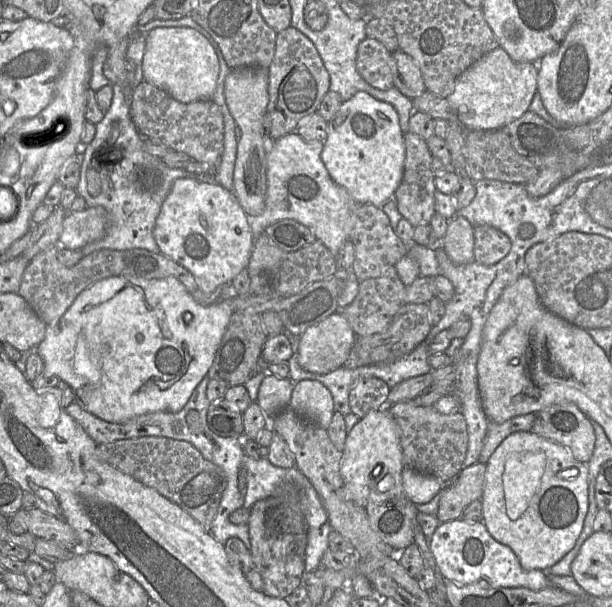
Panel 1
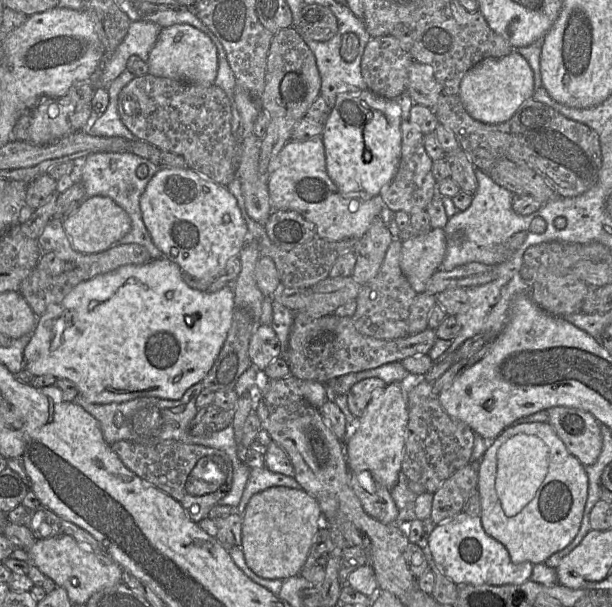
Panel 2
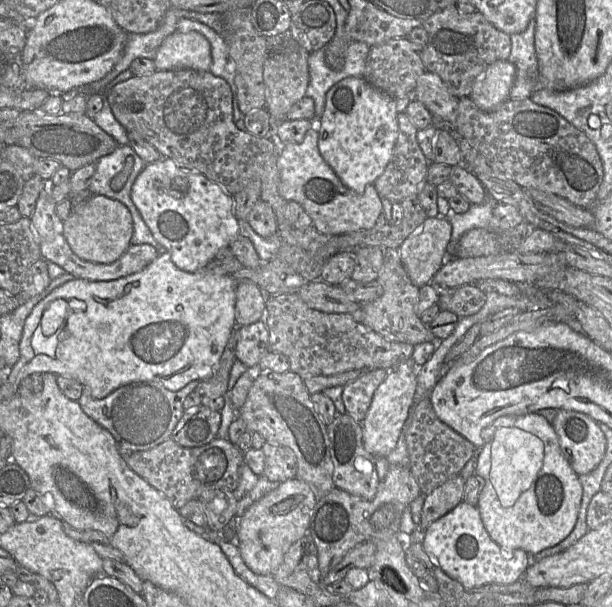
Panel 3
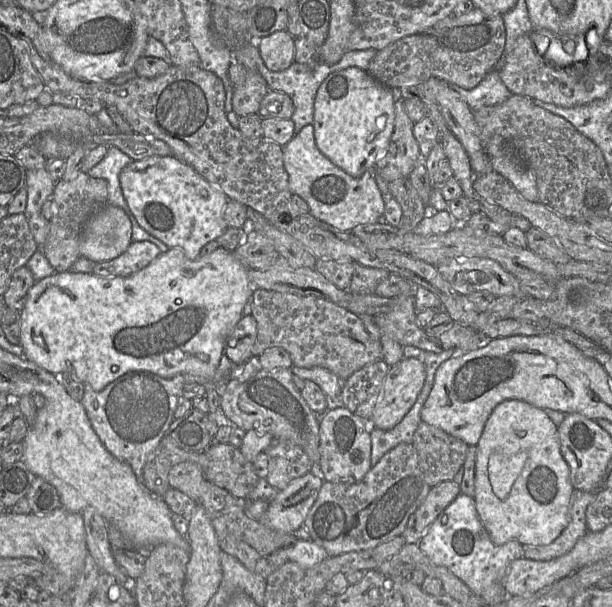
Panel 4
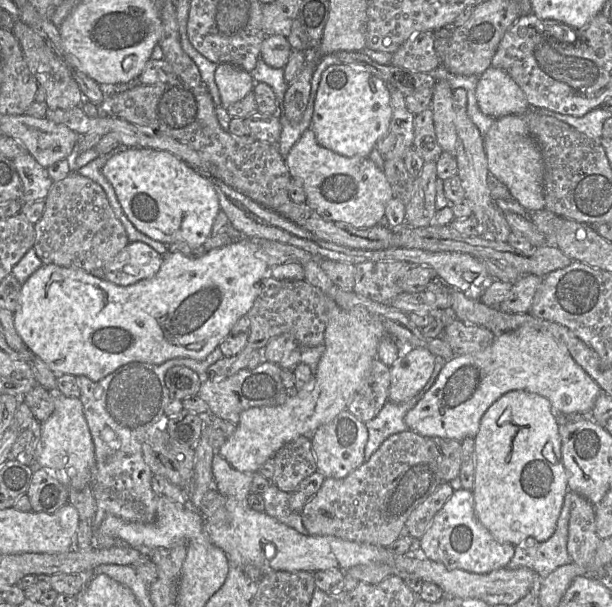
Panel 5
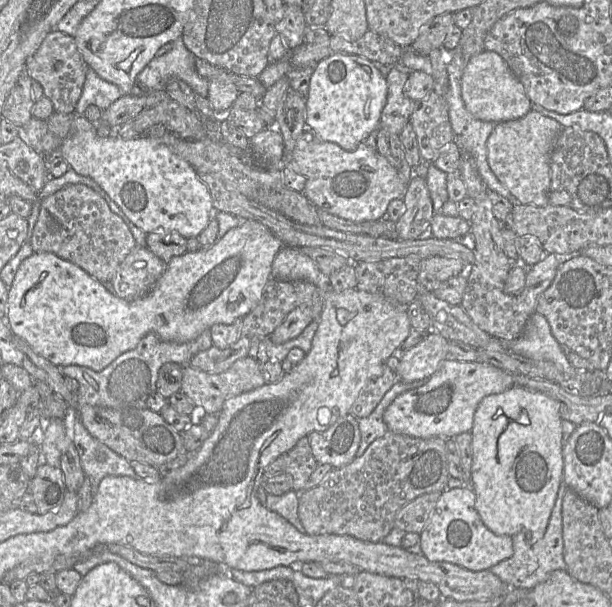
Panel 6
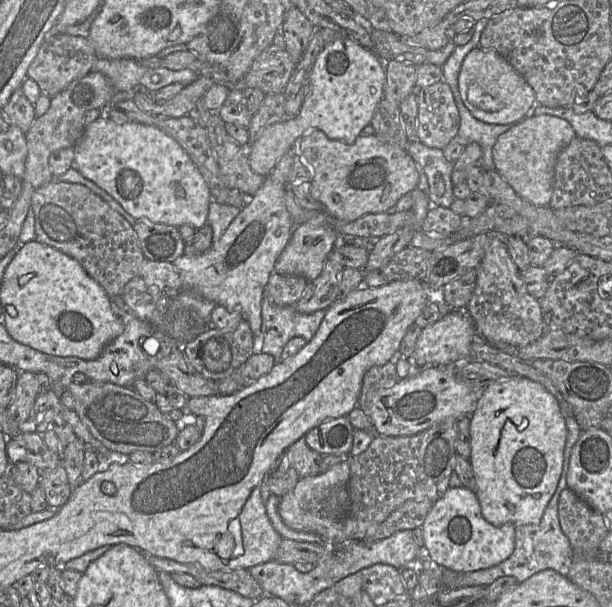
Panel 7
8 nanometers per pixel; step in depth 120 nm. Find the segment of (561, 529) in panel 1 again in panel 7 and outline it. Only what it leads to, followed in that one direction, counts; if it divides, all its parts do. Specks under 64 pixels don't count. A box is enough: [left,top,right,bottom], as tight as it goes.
[470,375,567,526]

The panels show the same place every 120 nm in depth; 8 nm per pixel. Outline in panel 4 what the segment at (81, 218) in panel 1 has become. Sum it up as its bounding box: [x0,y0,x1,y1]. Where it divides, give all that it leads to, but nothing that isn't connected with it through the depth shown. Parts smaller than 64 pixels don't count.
[79,204,132,262]

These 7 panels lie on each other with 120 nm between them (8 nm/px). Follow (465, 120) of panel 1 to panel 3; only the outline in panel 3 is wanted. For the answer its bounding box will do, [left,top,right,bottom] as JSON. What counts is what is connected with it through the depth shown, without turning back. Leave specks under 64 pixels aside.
[469,60,515,111]

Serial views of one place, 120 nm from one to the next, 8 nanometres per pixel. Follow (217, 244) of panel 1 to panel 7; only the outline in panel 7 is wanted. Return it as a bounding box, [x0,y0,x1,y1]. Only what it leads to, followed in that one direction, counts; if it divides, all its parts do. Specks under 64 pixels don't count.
[73,116,211,229]

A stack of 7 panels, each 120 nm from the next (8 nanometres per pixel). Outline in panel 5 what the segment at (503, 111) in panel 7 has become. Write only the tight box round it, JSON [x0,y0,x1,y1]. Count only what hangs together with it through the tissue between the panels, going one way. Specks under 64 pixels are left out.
[476,65,531,119]

